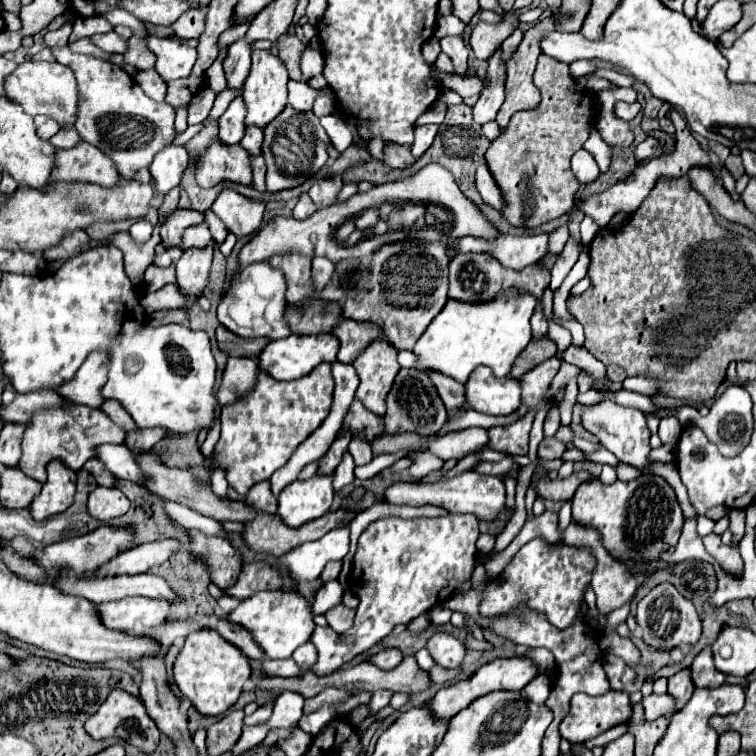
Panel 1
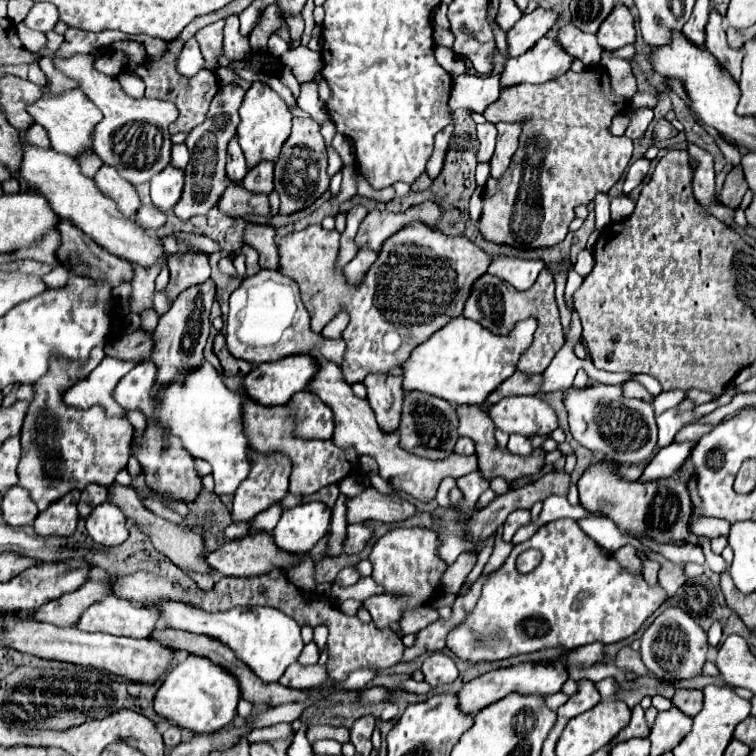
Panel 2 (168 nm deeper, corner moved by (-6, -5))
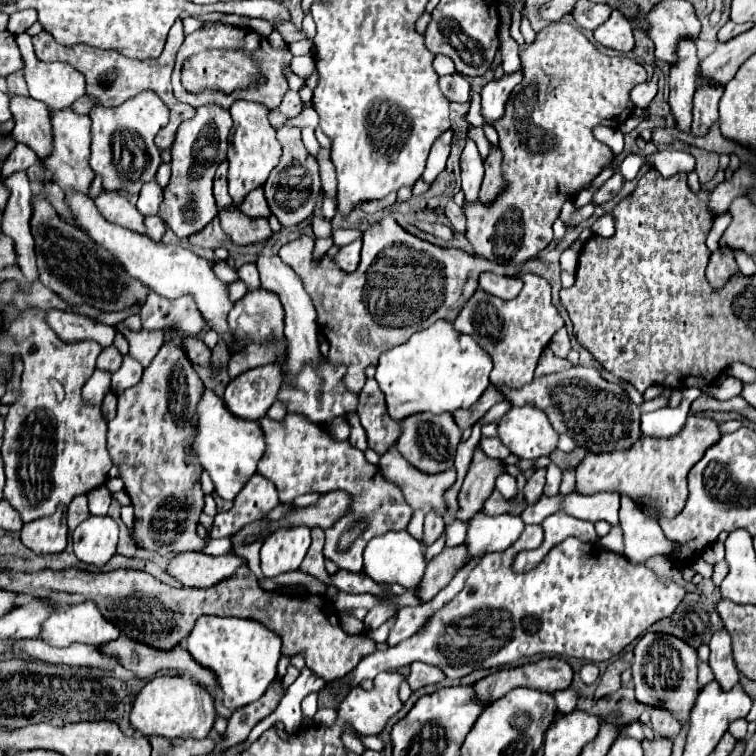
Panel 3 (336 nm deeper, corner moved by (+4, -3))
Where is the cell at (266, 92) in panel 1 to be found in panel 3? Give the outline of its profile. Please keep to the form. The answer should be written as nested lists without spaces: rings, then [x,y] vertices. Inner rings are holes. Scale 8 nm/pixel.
[[[237,100],[231,106],[231,118],[233,118],[233,128],[231,128],[231,148],[229,148],[229,196],[233,200],[233,206],[239,208],[247,194],[255,188],[261,188],[273,166],[277,166],[281,158],[281,144],[275,138],[275,130],[271,128],[267,114],[269,110],[265,106],[259,106],[255,102],[245,102]]]

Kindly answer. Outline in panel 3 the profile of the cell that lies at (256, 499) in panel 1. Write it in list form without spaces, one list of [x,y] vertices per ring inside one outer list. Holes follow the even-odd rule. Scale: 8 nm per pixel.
[[[169,332],[169,338],[161,346],[159,354],[153,358],[149,368],[145,368],[141,382],[117,396],[117,416],[109,420],[107,450],[113,464],[121,470],[125,492],[129,494],[135,508],[133,542],[137,548],[161,556],[171,552],[199,552],[210,540],[210,537],[199,538],[197,534],[199,516],[203,512],[203,466],[197,462],[197,456],[191,450],[193,434],[197,434],[197,402],[201,400],[201,390],[205,390],[205,386],[181,350],[181,340],[183,338],[179,334]]]

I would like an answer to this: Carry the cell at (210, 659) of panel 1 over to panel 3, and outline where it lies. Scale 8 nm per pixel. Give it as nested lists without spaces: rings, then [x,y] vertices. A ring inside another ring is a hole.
[[[157,674],[149,680],[137,694],[131,710],[131,726],[143,736],[163,736],[163,738],[207,738],[215,720],[213,698],[197,682],[187,676]]]

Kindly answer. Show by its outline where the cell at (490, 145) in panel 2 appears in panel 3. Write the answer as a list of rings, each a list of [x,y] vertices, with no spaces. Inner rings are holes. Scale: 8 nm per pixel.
[[[469,138],[461,154],[461,180],[463,180],[461,190],[465,194],[467,204],[473,204],[479,200],[481,178],[483,178],[483,160],[479,156],[475,142]]]

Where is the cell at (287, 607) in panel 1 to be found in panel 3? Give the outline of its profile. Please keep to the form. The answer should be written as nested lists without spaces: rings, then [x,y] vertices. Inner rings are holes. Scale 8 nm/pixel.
[[[201,616],[185,640],[185,648],[195,662],[217,676],[217,684],[223,690],[223,704],[229,710],[259,700],[277,676],[277,662],[281,658],[281,638],[263,624],[243,618]]]

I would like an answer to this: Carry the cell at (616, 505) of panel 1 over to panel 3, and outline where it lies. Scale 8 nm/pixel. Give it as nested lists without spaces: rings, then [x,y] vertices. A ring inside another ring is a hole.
[[[691,414],[681,432],[671,438],[641,436],[629,450],[613,450],[607,454],[587,454],[575,468],[577,492],[597,494],[617,490],[631,500],[645,502],[643,514],[649,518],[673,518],[681,514],[687,502],[687,472],[701,460],[701,454],[721,438],[719,424],[707,416]]]

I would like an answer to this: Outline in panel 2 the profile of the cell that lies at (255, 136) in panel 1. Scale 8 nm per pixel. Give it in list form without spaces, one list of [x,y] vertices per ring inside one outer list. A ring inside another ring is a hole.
[[[263,160],[263,164],[255,164],[255,170],[249,170],[243,178],[243,186],[247,186],[247,190],[269,194],[273,190],[273,164],[269,160]]]

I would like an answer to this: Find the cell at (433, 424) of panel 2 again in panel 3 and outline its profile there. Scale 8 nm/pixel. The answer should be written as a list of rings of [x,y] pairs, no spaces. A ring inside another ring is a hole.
[[[415,414],[405,418],[405,422],[401,422],[401,430],[403,434],[397,440],[397,450],[411,466],[415,466],[425,474],[439,474],[453,468],[455,450],[461,442],[461,430],[455,426],[455,420],[451,414],[439,414],[439,416]]]

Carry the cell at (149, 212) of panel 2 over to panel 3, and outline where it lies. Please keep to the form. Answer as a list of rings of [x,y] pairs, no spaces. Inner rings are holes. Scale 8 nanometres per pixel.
[[[147,216],[147,218],[145,218],[145,226],[147,226],[147,236],[153,238],[155,242],[161,240],[163,234],[165,234],[165,230],[167,230],[165,222],[163,222],[159,216]]]

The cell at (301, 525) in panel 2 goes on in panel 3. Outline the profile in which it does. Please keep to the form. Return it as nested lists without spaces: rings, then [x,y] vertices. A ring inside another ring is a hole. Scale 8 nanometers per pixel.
[[[281,528],[265,538],[261,546],[261,570],[265,578],[297,570],[309,550],[309,528]]]

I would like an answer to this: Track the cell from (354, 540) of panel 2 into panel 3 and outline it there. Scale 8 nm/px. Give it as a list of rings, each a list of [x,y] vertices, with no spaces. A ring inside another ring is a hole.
[[[289,414],[289,418],[285,418],[285,422],[275,422],[269,418],[261,420],[261,428],[265,432],[265,442],[267,442],[267,450],[265,456],[259,462],[259,470],[265,478],[269,478],[277,492],[279,492],[279,500],[283,504],[291,502],[295,496],[301,494],[327,494],[333,490],[343,490],[351,496],[351,504],[349,510],[345,512],[345,516],[341,516],[333,528],[325,530],[325,558],[333,560],[341,570],[349,570],[359,574],[363,570],[363,548],[365,542],[369,542],[371,538],[385,534],[389,530],[405,530],[409,524],[409,518],[413,514],[413,510],[407,506],[401,490],[397,484],[389,482],[383,478],[381,470],[373,464],[369,464],[365,460],[365,454],[357,448],[353,448],[347,440],[339,442],[333,440],[329,434],[325,434],[325,430],[317,428],[315,424],[309,424],[303,416],[297,414]],[[359,518],[367,518],[369,526],[367,530],[359,536],[359,540],[351,546],[349,552],[337,552],[337,542],[343,530],[347,530],[355,520]]]

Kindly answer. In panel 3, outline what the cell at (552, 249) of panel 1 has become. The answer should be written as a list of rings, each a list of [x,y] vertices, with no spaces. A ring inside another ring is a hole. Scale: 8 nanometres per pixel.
[[[549,348],[541,354],[539,358],[539,366],[535,370],[535,378],[539,376],[545,376],[545,374],[553,374],[553,372],[561,372],[561,370],[567,370],[571,368],[571,362],[565,360],[565,358],[557,358],[555,354]]]

